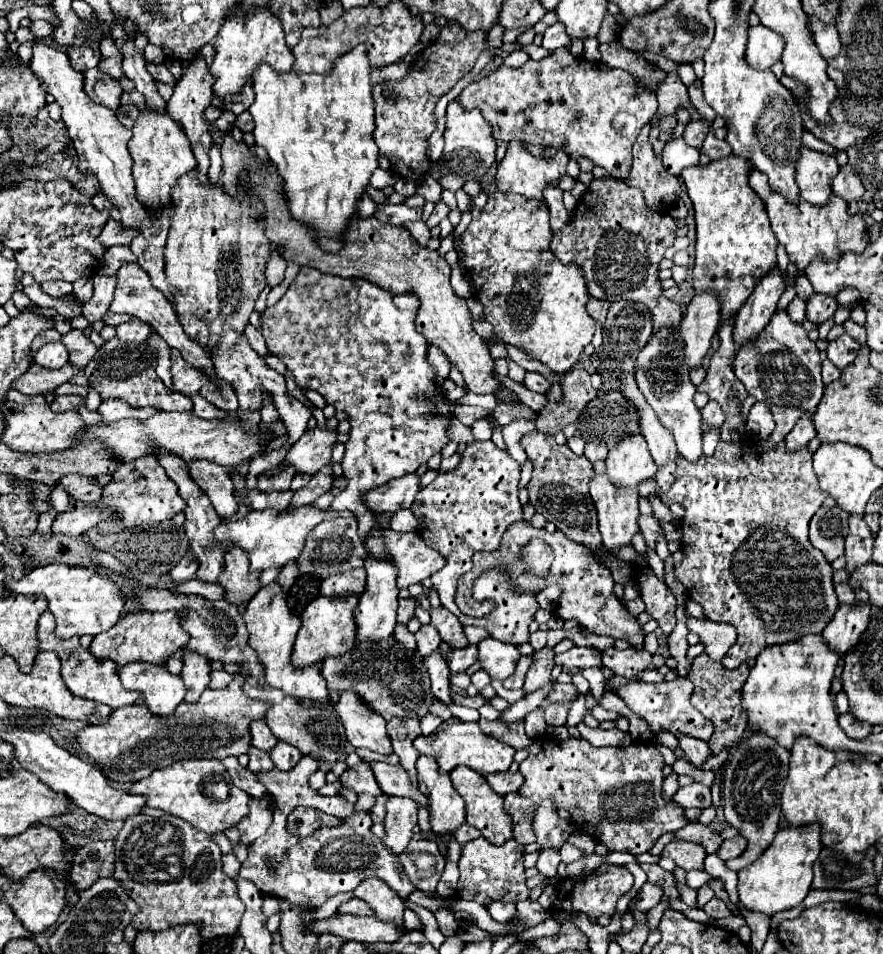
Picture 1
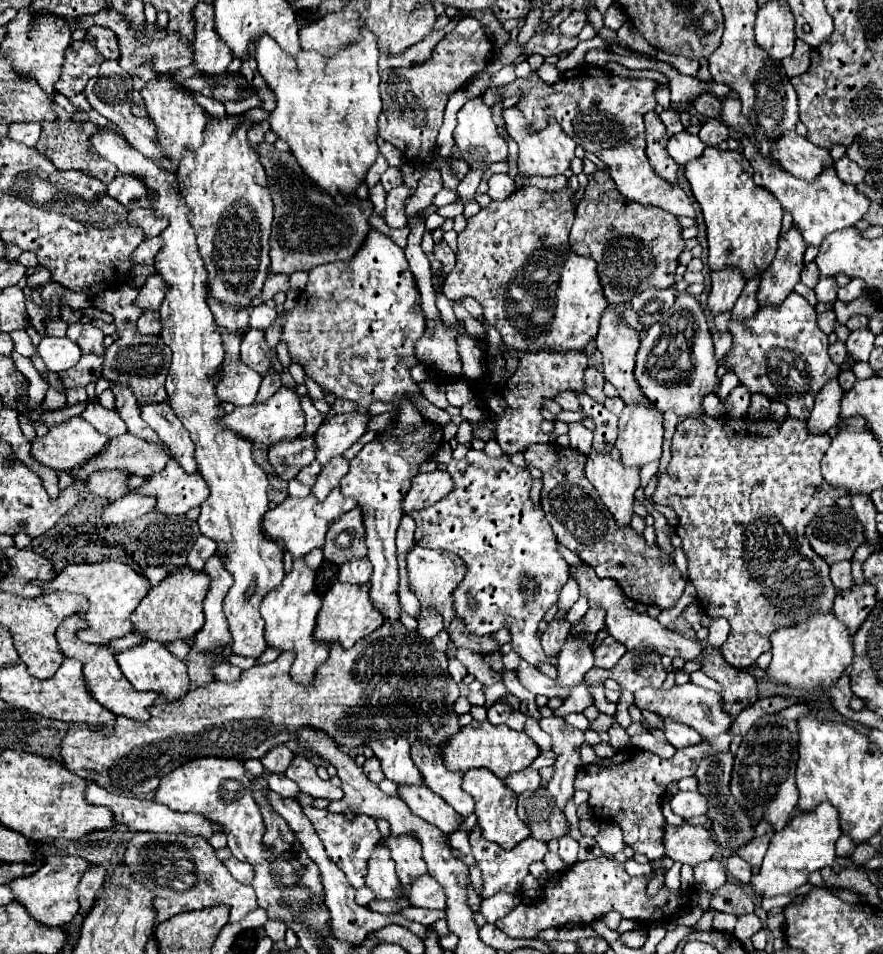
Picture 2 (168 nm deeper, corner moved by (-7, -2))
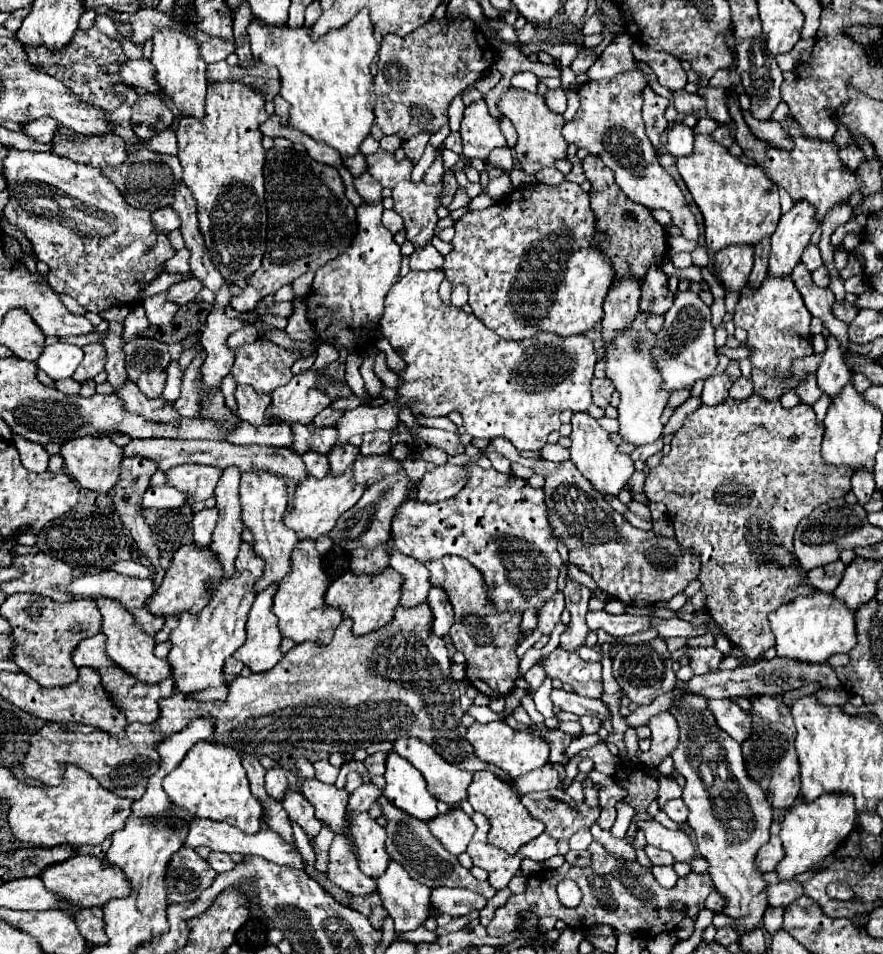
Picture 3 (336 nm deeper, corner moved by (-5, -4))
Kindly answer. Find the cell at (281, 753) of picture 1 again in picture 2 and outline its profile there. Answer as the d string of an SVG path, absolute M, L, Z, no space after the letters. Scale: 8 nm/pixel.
M294 756L292 764L288 766L288 772L286 776L290 780L294 780L298 784L298 788L312 796L312 798L326 798L326 800L340 800L344 798L344 792L342 788L336 788L332 786L330 782L322 780L318 774L316 774L316 766L308 760L308 758L302 758L302 756Z

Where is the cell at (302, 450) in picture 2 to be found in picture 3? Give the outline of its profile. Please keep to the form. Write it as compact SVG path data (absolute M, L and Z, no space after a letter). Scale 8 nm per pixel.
M292 424L294 442L288 446L290 450L298 450L298 454L304 454L306 450L314 450L318 454L328 454L332 446L336 444L336 428L316 428L314 424Z

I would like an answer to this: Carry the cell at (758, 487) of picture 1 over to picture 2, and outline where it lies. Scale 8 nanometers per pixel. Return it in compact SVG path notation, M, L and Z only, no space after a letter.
M700 416L700 418L686 418L684 422L680 422L676 426L676 434L672 438L672 460L666 468L666 472L658 478L658 486L652 494L652 500L656 504L664 504L668 508L672 508L676 514L678 514L678 526L676 526L676 534L680 536L682 540L682 548L688 556L688 578L690 582L694 584L696 588L696 598L702 606L702 610L708 614L708 616L720 616L720 618L726 618L730 622L730 634L728 634L728 640L722 644L722 654L726 658L726 662L730 666L736 666L736 668L750 668L756 664L758 656L762 652L768 652L770 650L770 634L776 630L776 628L784 628L784 626L792 626L792 624L798 624L798 622L804 622L808 620L808 616L812 616L814 612L830 612L832 610L832 600L836 596L836 588L834 584L830 582L830 566L820 560L808 540L804 540L804 528L808 524L808 520L812 520L812 516L824 508L824 506L832 506L836 504L836 500L840 496L846 496L848 490L846 488L834 488L830 486L824 476L820 474L820 460L822 456L826 454L828 446L830 446L830 436L824 432L824 434L810 434L808 432L808 426L804 420L798 420L794 416L786 416L784 422L774 422L770 418L766 420L760 420L760 422L752 422L748 418L732 418L732 416Z

